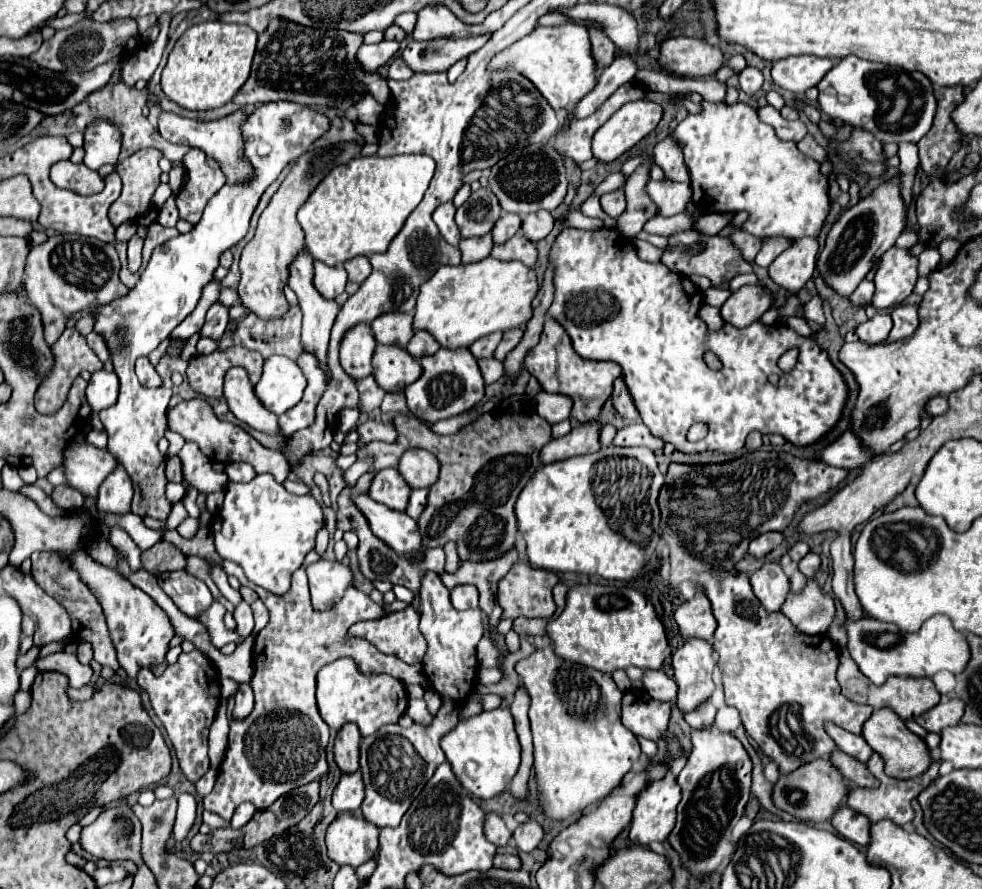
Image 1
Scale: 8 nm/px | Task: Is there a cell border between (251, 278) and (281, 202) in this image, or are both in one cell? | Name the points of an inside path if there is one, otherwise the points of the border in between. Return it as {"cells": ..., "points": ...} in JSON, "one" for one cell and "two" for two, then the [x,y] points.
{"cells":"one","points":[[272,242]]}

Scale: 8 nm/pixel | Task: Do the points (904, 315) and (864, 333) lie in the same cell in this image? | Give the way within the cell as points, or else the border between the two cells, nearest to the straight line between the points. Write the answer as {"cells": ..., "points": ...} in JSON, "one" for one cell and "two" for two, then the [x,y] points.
{"cells":"two","points":[[882,342],[884,341],[884,339],[888,338],[888,335],[890,334],[890,331],[893,327],[893,321],[891,318],[890,311]]}

